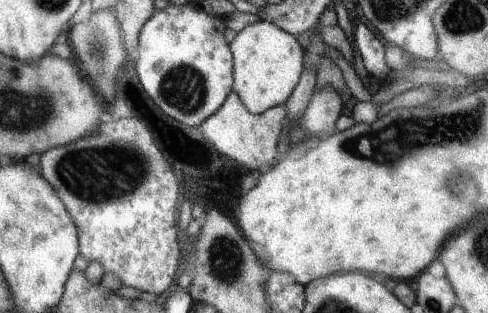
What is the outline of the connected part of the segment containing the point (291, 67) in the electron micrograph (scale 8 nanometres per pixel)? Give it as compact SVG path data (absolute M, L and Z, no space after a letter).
M260 19L242 28L229 46L233 55L233 90L240 96L244 107L253 114L261 114L275 105L284 104L305 68L304 47L297 37Z

